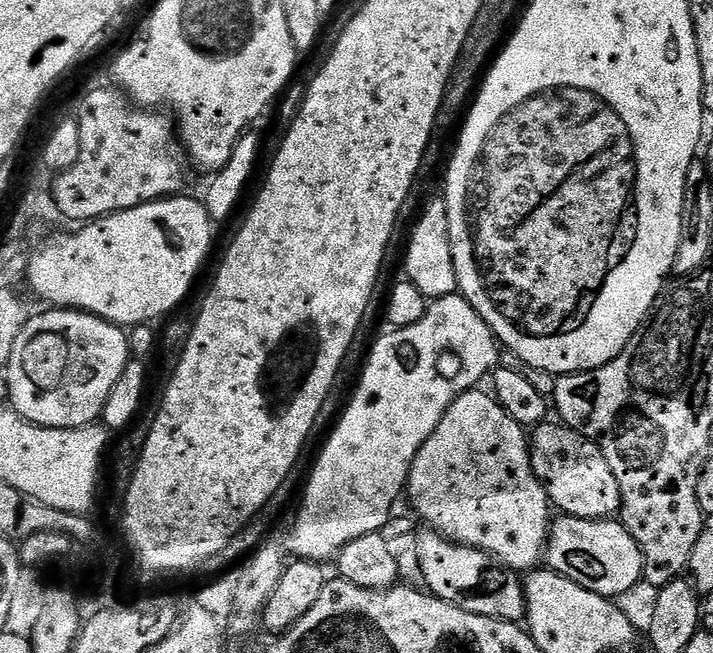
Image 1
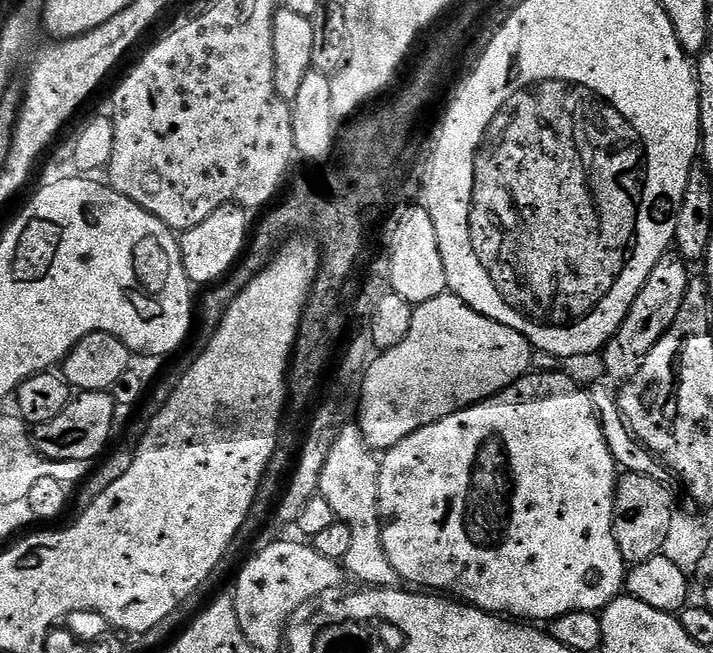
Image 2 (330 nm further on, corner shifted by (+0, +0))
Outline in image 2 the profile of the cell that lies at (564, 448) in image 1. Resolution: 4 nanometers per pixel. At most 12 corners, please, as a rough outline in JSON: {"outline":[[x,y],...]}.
{"outline":[[629,472],[616,486],[625,565],[661,555],[674,522],[667,483]]}

